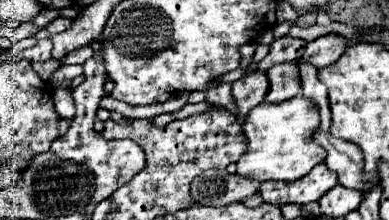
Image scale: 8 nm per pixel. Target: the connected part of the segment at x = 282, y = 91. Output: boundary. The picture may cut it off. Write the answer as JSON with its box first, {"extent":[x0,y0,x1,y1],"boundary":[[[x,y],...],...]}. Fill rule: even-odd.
{"extent":[264,62,300,104],"boundary":[[[294,62],[276,64],[266,72],[266,76],[270,82],[270,88],[264,102],[278,104],[300,94],[300,76],[298,76],[298,66]]]}

